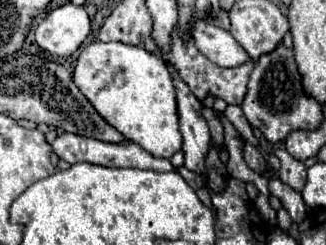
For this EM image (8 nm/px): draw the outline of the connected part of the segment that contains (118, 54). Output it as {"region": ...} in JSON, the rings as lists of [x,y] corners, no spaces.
{"region":[[[93,41],[81,51],[77,65],[75,65],[73,81],[79,87],[79,91],[89,99],[89,103],[95,107],[95,111],[111,127],[115,127],[125,139],[137,143],[141,149],[145,149],[153,157],[171,159],[177,151],[181,151],[183,137],[179,137],[179,115],[175,113],[175,85],[161,57],[147,53],[141,47],[133,47],[125,43]]]}

